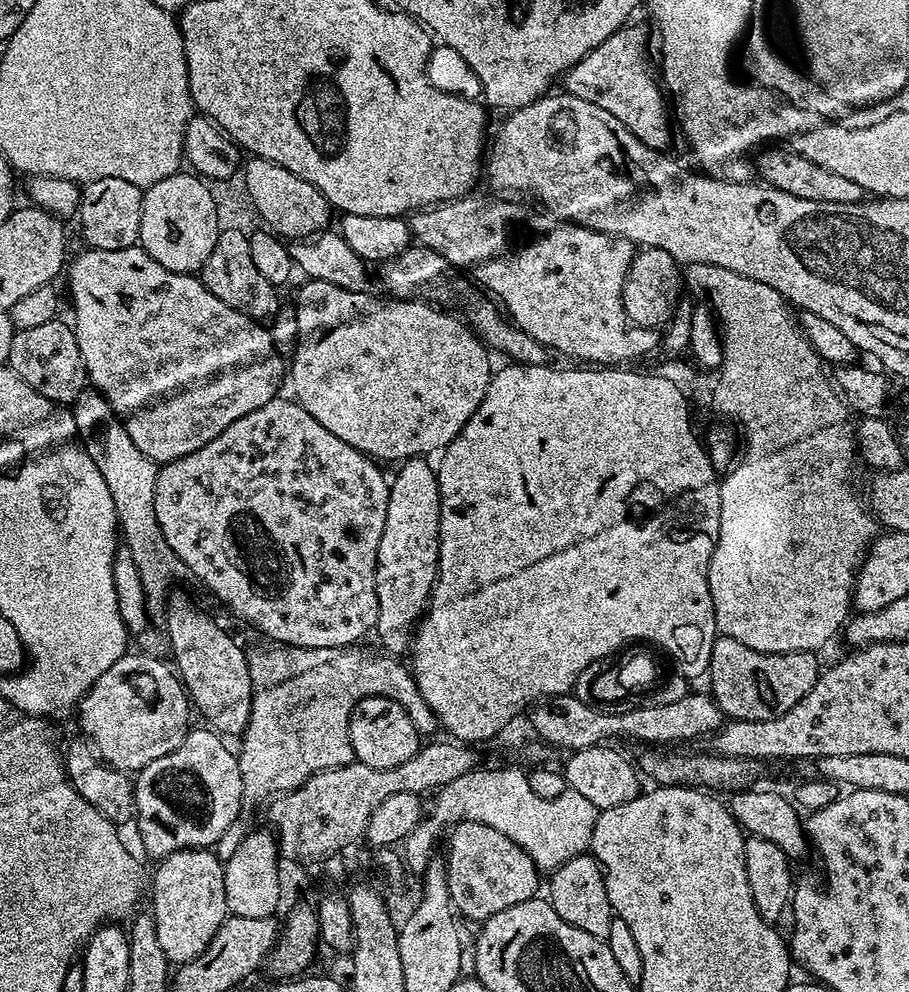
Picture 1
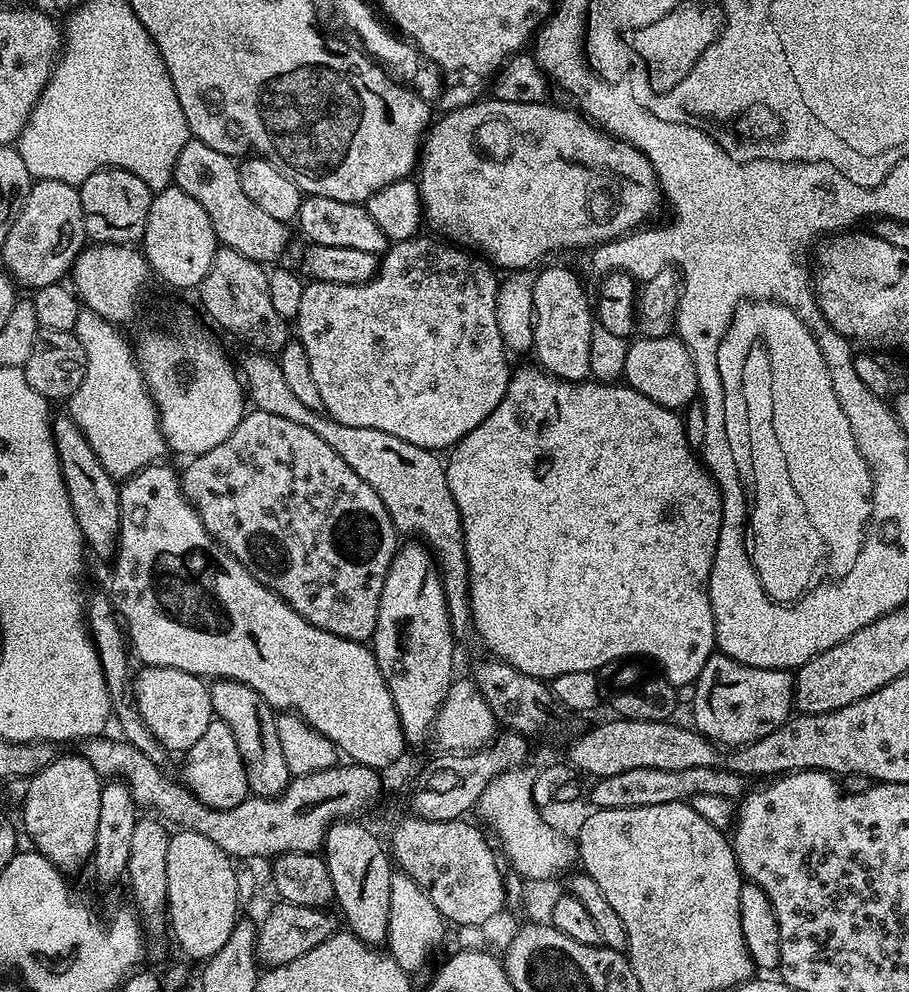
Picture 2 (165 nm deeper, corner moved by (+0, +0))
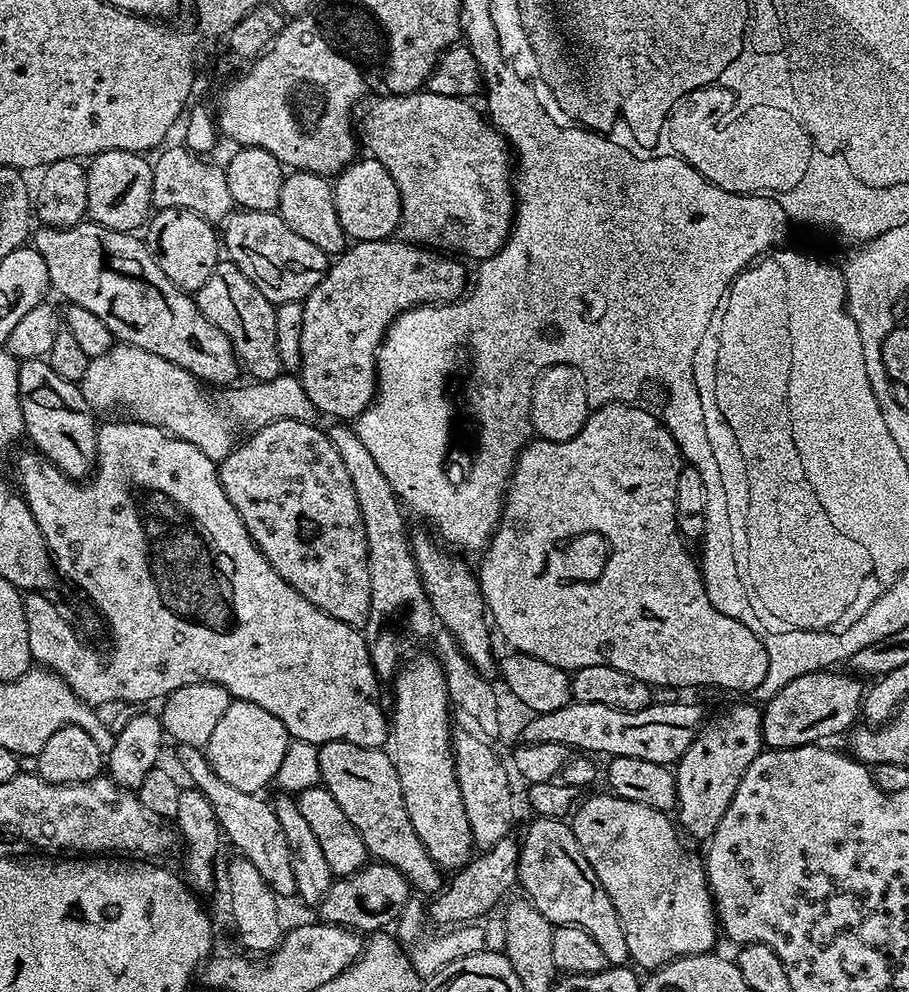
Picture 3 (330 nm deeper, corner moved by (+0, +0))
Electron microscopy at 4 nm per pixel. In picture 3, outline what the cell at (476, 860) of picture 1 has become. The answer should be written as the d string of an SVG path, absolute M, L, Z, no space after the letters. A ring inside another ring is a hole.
M326 742L319 749L320 784L334 794L334 802L342 806L354 830L358 830L369 857L394 866L415 891L417 888L429 894L440 892L442 870L430 858L418 834L414 834L414 826L410 826L410 814L406 814L406 802L402 798L402 782L398 782L398 770L391 755L384 748L354 746L354 742Z

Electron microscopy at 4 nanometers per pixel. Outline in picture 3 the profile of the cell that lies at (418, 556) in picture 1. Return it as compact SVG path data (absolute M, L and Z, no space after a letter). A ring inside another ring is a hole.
M416 654L405 660L400 666L400 671L394 677L394 683L396 683L396 705L390 708L390 755L394 766L398 770L398 782L402 782L402 798L406 802L406 814L410 814L410 826L414 826L414 834L418 834L422 846L426 846L430 858L441 870L448 870L448 868L452 868L451 870L459 870L468 863L470 859L470 853L468 851L473 851L474 845L472 843L470 822L466 822L466 806L462 806L462 790L458 786L458 778L456 777L456 758L452 755L454 727L452 728L452 720L448 717L448 708L450 712L448 687L446 686L446 678L444 677L444 666L440 663L439 659L435 655L420 655Z

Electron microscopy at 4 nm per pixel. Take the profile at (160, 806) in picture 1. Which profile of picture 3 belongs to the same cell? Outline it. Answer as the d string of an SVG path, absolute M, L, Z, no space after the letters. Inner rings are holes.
M233 699L226 714L222 714L218 727L210 733L206 755L218 778L230 782L230 786L238 790L260 794L265 791L263 788L267 784L275 781L278 766L282 766L282 758L286 758L289 743L286 726L282 726L274 714L262 710L262 706L254 706L254 702Z

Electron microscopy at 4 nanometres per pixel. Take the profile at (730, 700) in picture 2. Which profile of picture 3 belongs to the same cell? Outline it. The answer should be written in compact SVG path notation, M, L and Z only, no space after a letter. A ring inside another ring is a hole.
M732 704L713 720L711 717L675 765L678 824L689 837L704 841L711 838L718 822L722 822L722 814L726 814L726 806L730 806L730 798L734 798L734 790L738 790L738 782L742 782L742 774L765 747L764 718L761 709L752 704Z

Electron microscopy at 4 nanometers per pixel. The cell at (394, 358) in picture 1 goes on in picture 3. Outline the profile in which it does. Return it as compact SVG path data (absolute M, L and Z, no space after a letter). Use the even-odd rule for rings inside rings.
M403 238L357 240L331 261L322 282L318 282L318 286L314 286L314 290L310 290L310 294L302 301L304 313L298 377L317 413L336 416L332 418L340 422L352 422L370 407L378 391L376 354L388 329L402 313L412 308L426 304L450 304L461 299L469 287L470 272L459 262L451 255L409 244Z

